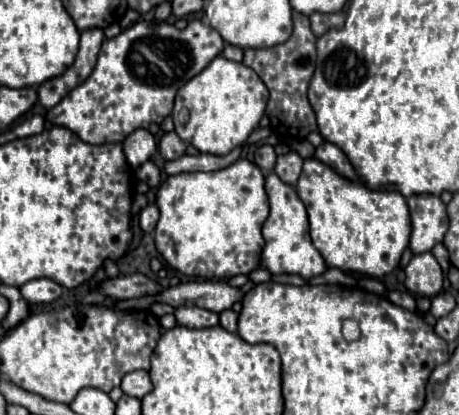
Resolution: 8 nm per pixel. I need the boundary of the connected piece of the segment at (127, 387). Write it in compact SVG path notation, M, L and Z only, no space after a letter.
M131 371L123 377L121 389L123 389L125 395L143 399L143 395L147 395L153 389L153 385L151 385L151 379L149 379L147 371Z

